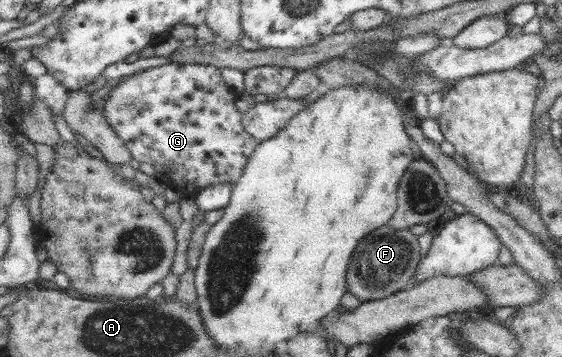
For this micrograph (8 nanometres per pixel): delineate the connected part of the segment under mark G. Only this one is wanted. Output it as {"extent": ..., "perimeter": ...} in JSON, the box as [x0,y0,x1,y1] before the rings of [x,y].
{"extent":[103,61,260,195],"perimeter":[[[171,61],[126,76],[108,93],[103,114],[139,163],[152,165],[160,178],[170,177],[174,187],[194,187],[176,189],[178,193],[198,195],[204,187],[217,183],[235,185],[243,177],[247,163],[260,145],[260,141],[247,132],[236,101],[238,95],[232,91],[232,87],[226,85],[219,67]]]}

